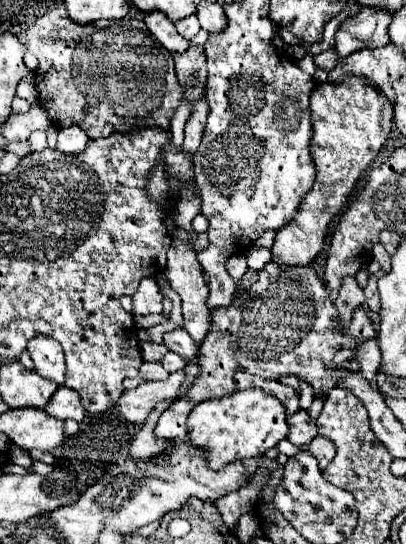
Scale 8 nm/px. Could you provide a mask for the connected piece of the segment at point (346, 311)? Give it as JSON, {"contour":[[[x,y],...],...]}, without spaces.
{"contour":[[[346,276],[342,280],[342,288],[338,292],[338,298],[336,298],[336,308],[340,312],[340,322],[342,326],[348,326],[350,322],[350,316],[352,312],[364,304],[364,292],[362,292],[362,286],[356,282],[354,276]]]}

